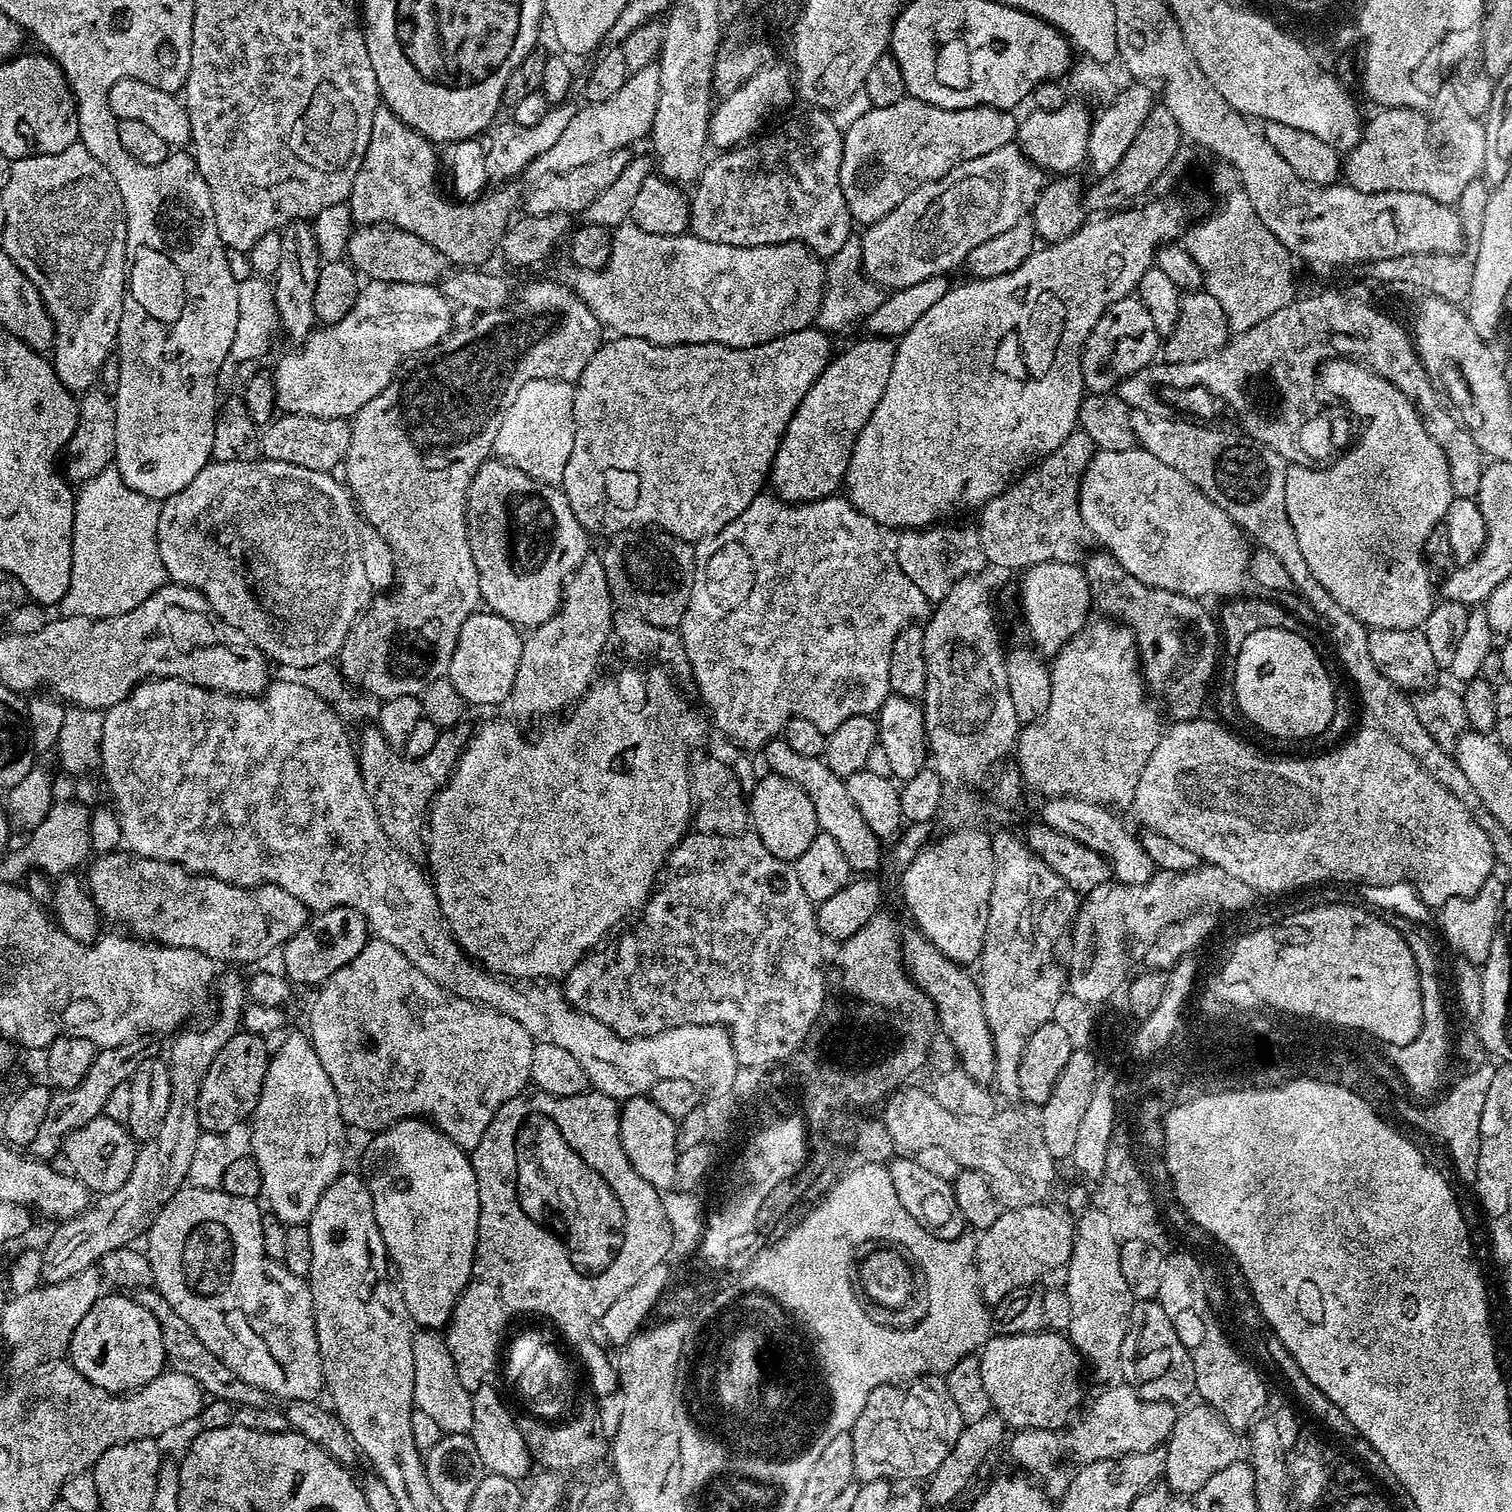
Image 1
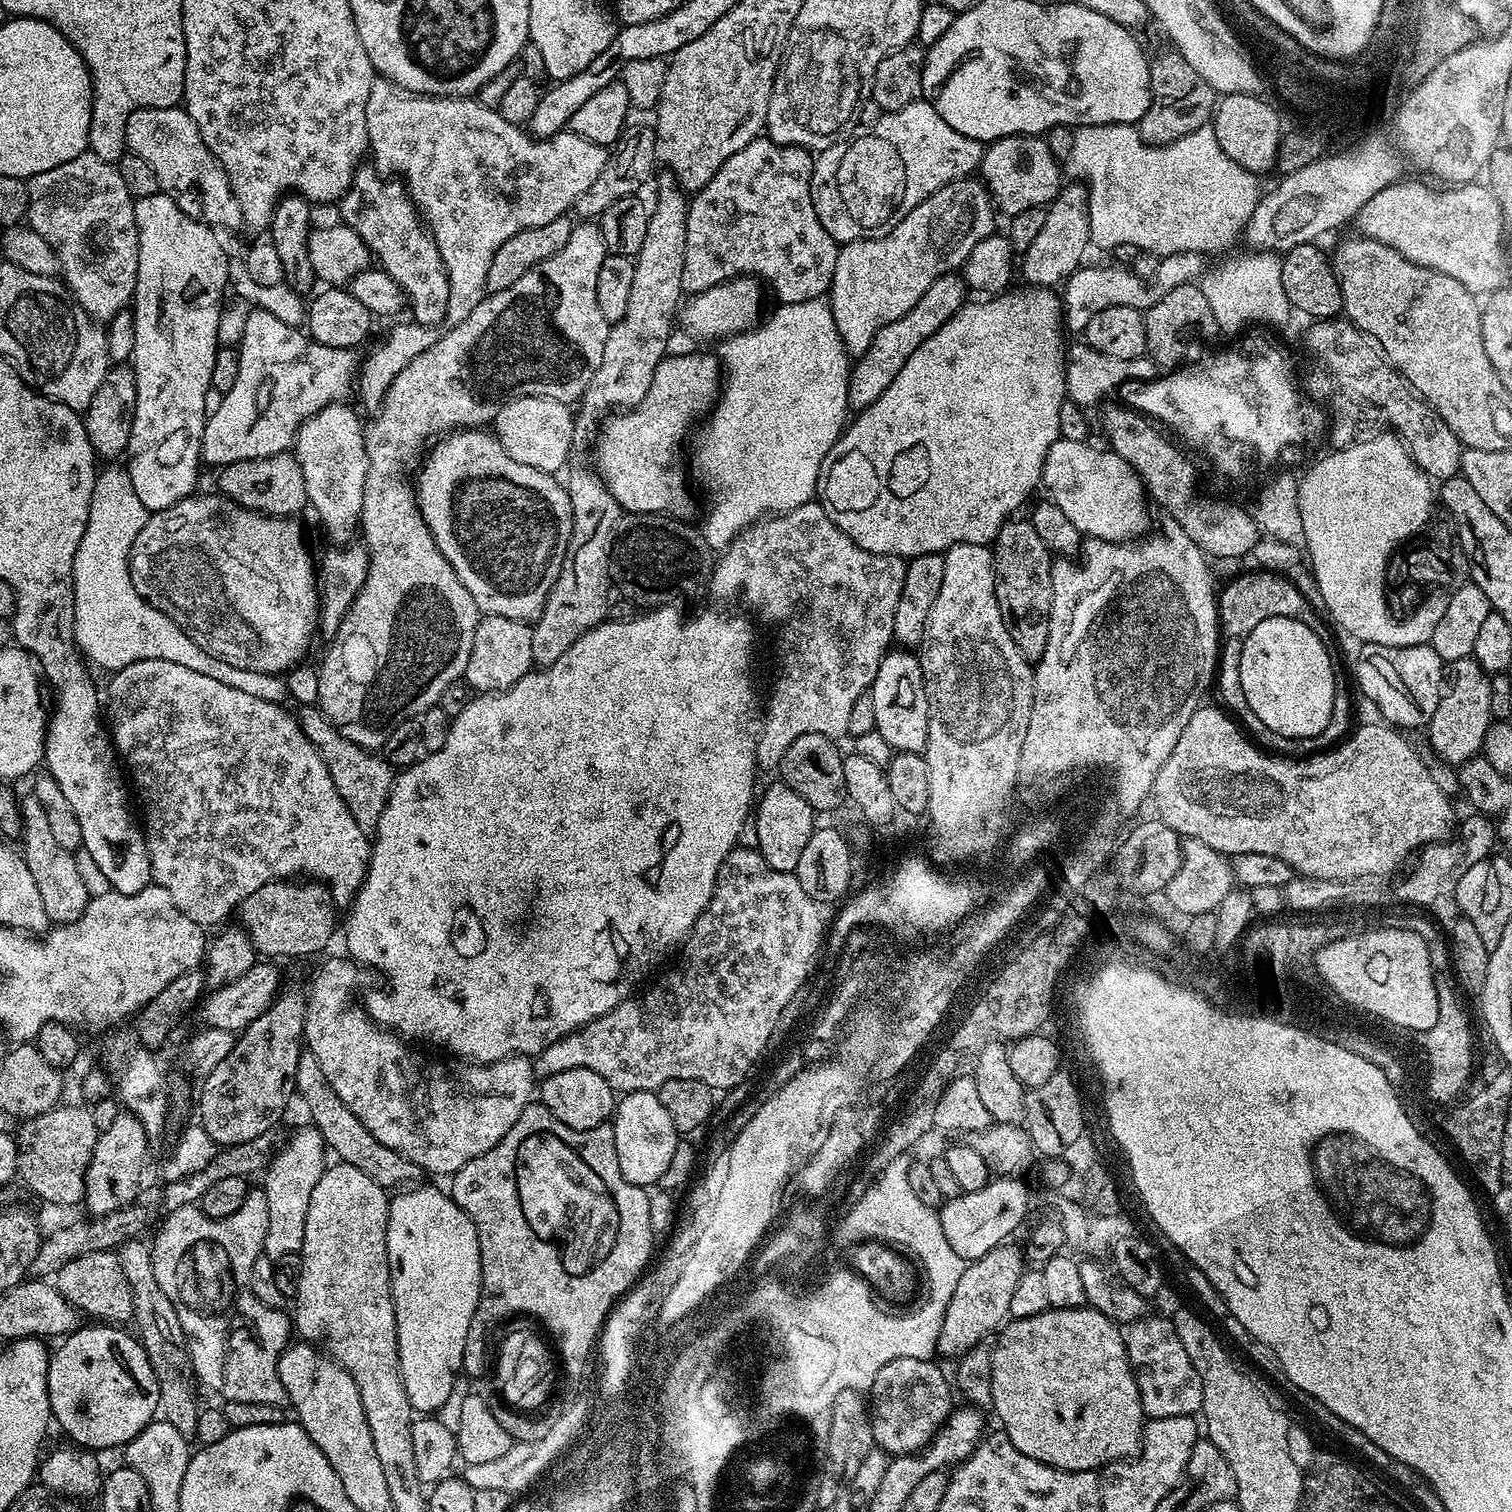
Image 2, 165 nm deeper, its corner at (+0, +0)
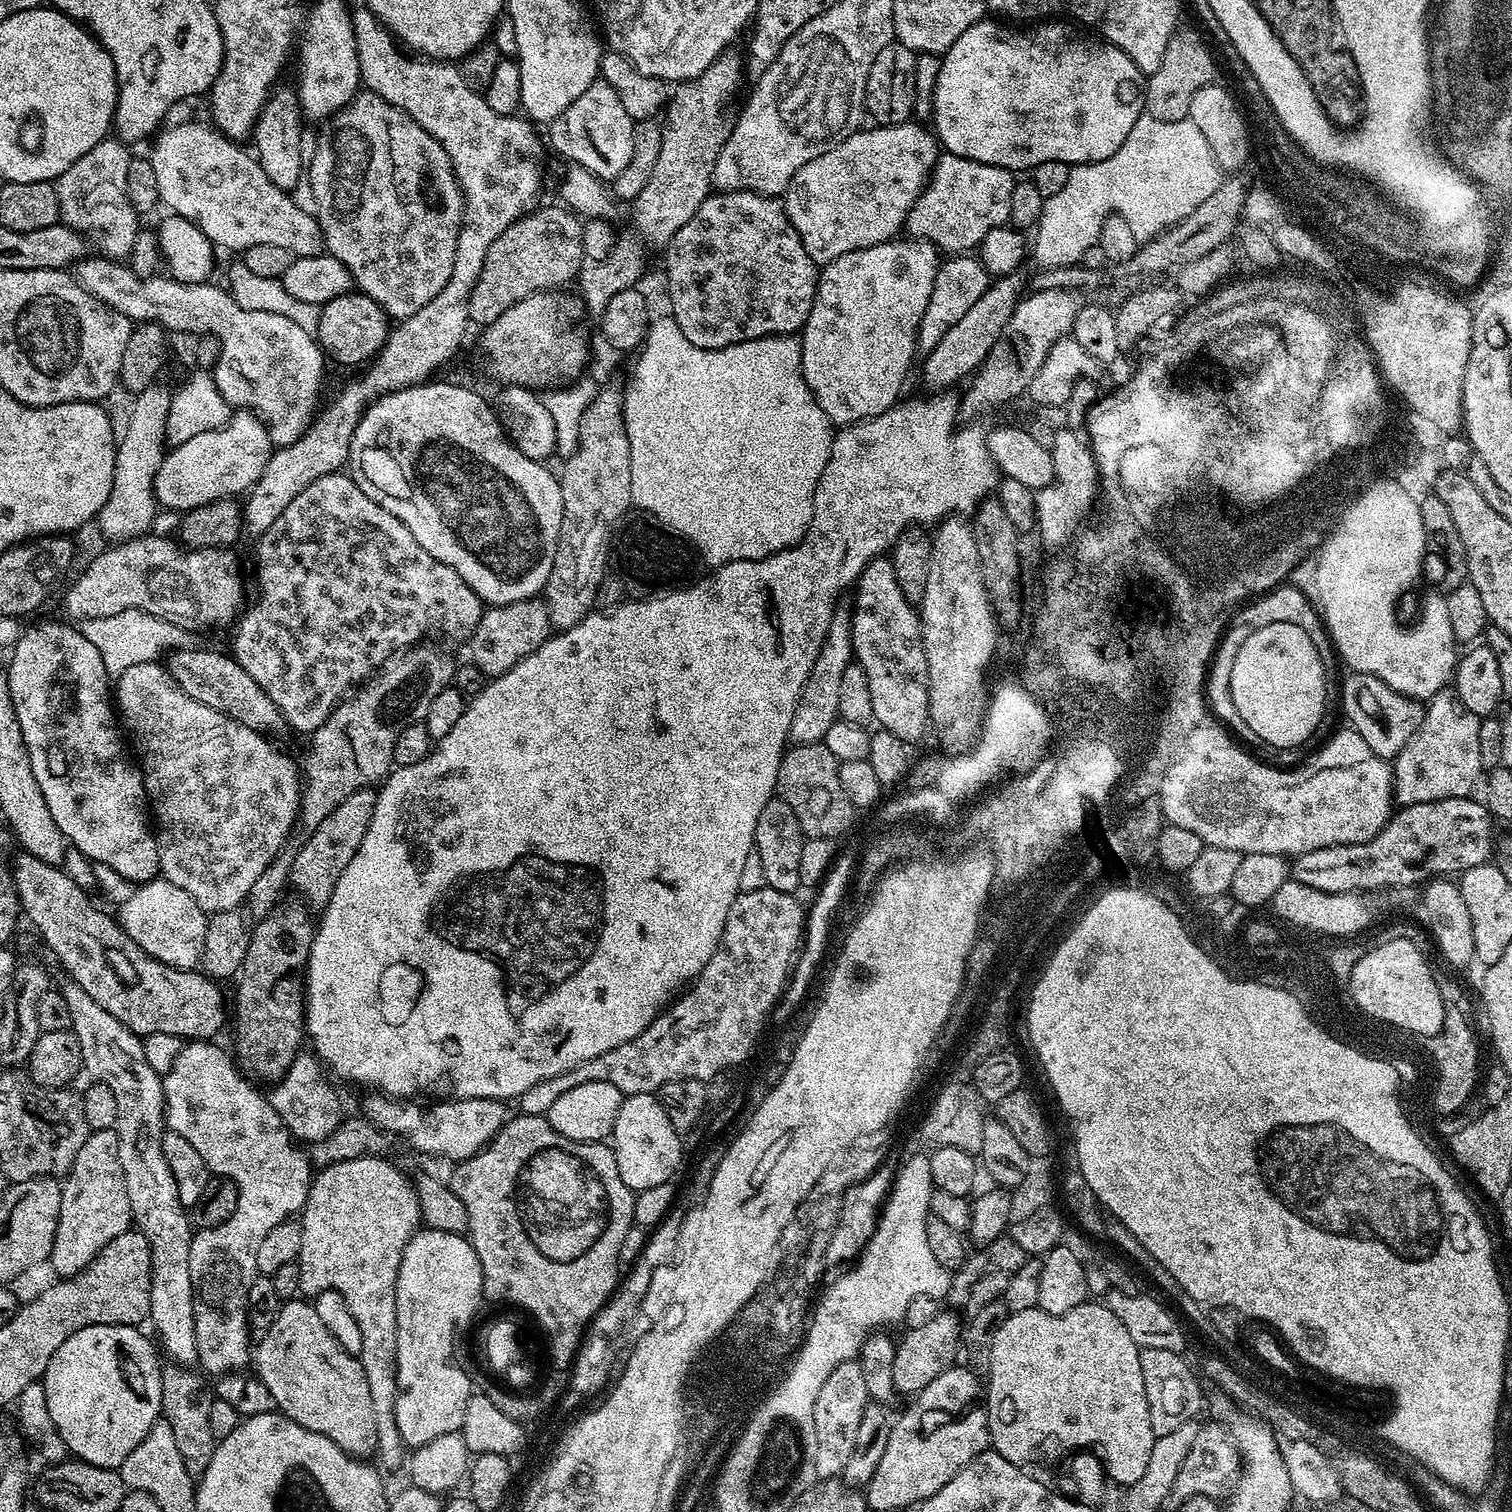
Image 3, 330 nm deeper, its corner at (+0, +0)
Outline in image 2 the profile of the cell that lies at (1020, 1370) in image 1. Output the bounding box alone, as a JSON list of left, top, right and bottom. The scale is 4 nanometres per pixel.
[992,1306,1146,1472]

